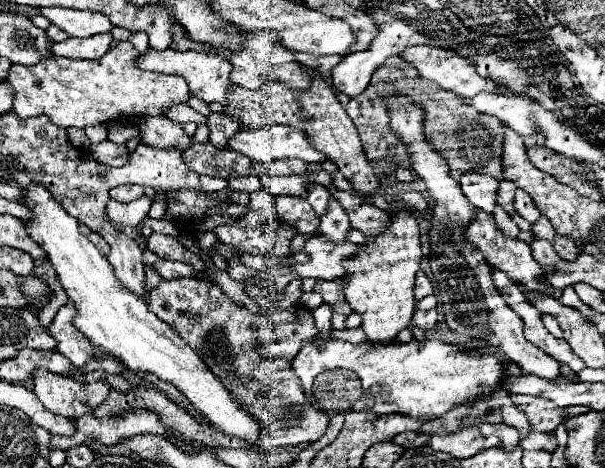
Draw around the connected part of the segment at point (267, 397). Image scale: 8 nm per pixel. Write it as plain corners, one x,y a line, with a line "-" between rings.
182,277
182,279
170,279
170,281
164,279
162,285
156,285
148,293
148,303
150,303
150,311
154,315
158,315
162,321
166,321
172,329
178,329
178,335
198,353
198,357
202,357
202,361
218,377
218,381
222,381
222,385
226,385
226,391
230,391
230,395
234,399
238,399
238,405
242,405
242,409
246,409
246,413
250,413
250,417
254,417
262,425
260,447
274,449
274,447
282,447
282,445
294,445
294,443
272,443
274,431
282,433
288,429
298,429
300,431
298,437
302,441
304,439
316,441
326,433
326,427
328,427
326,411
316,409
310,403
308,405
304,405
304,403
300,405
298,401
290,403
290,401
294,401
294,385
296,385
292,361
298,355
298,351
302,349
302,345
306,341
314,341
314,337
318,333
310,309
306,309
306,307
292,307
292,309
284,309
284,311
276,309
276,311
268,311
264,317
260,317
260,315
256,317
242,305
232,303
222,293
222,289
218,285
206,283
196,277

